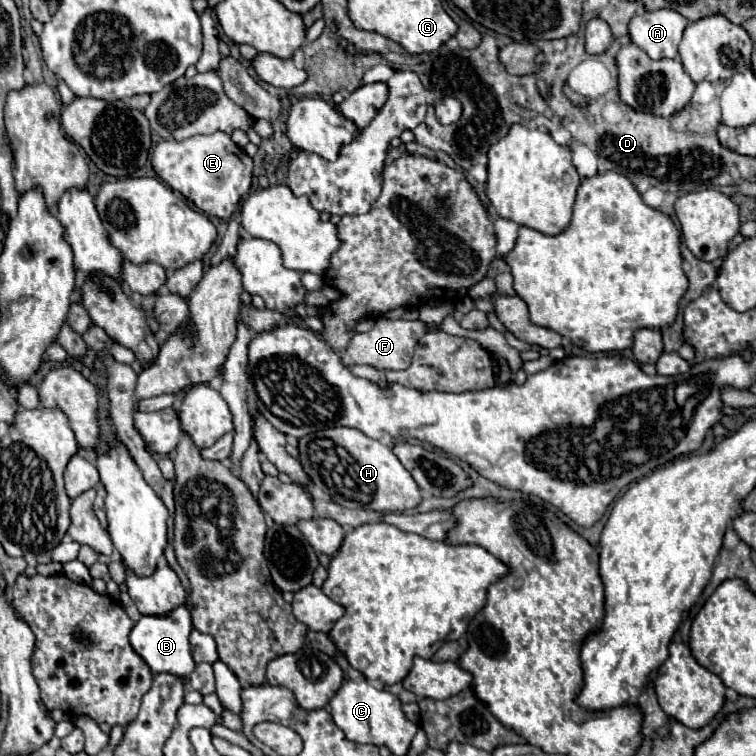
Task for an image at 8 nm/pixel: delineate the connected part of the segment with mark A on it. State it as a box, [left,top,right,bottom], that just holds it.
[630,9,688,59]

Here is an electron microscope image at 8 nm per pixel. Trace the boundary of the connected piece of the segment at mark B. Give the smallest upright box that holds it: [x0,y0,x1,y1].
[130,605,196,681]

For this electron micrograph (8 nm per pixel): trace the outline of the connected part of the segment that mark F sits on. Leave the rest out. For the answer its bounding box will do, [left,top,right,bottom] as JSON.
[342,319,428,371]

